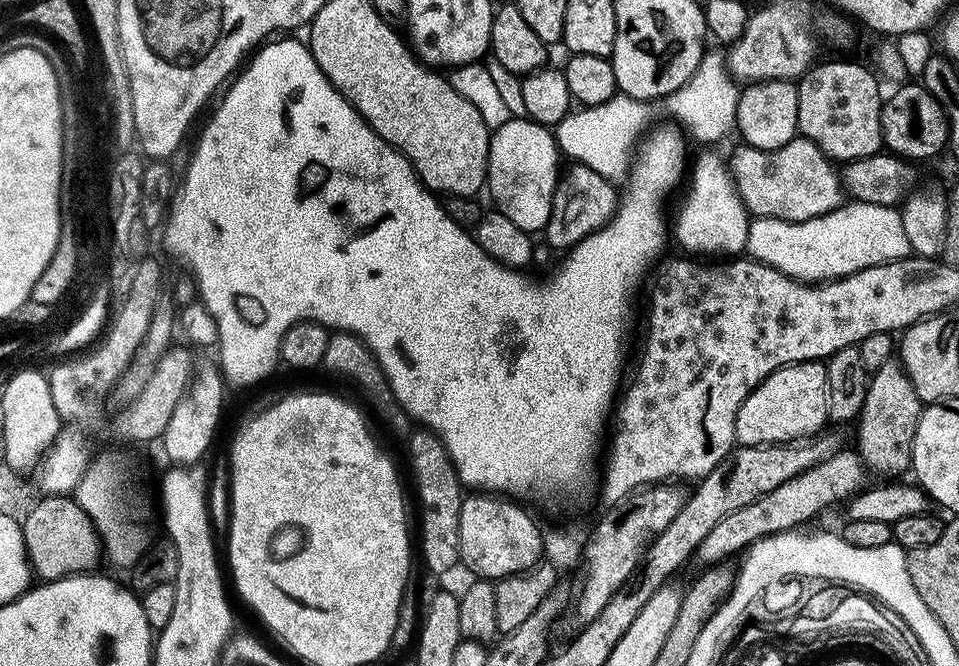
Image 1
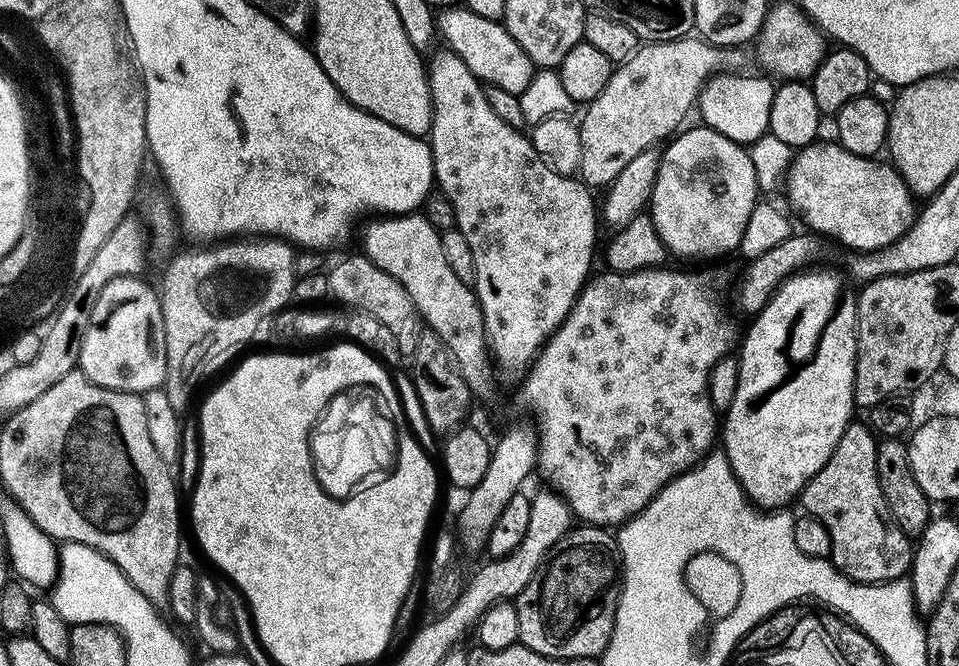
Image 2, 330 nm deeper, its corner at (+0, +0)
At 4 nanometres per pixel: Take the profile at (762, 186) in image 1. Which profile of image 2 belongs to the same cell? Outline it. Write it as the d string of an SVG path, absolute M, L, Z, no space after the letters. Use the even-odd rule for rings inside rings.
M837 142L807 144L793 155L786 173L788 200L800 211L813 233L833 236L845 244L845 249L857 252L875 252L877 248L890 246L916 221L917 205L912 205L914 194L891 163L879 164L879 159L852 154Z

